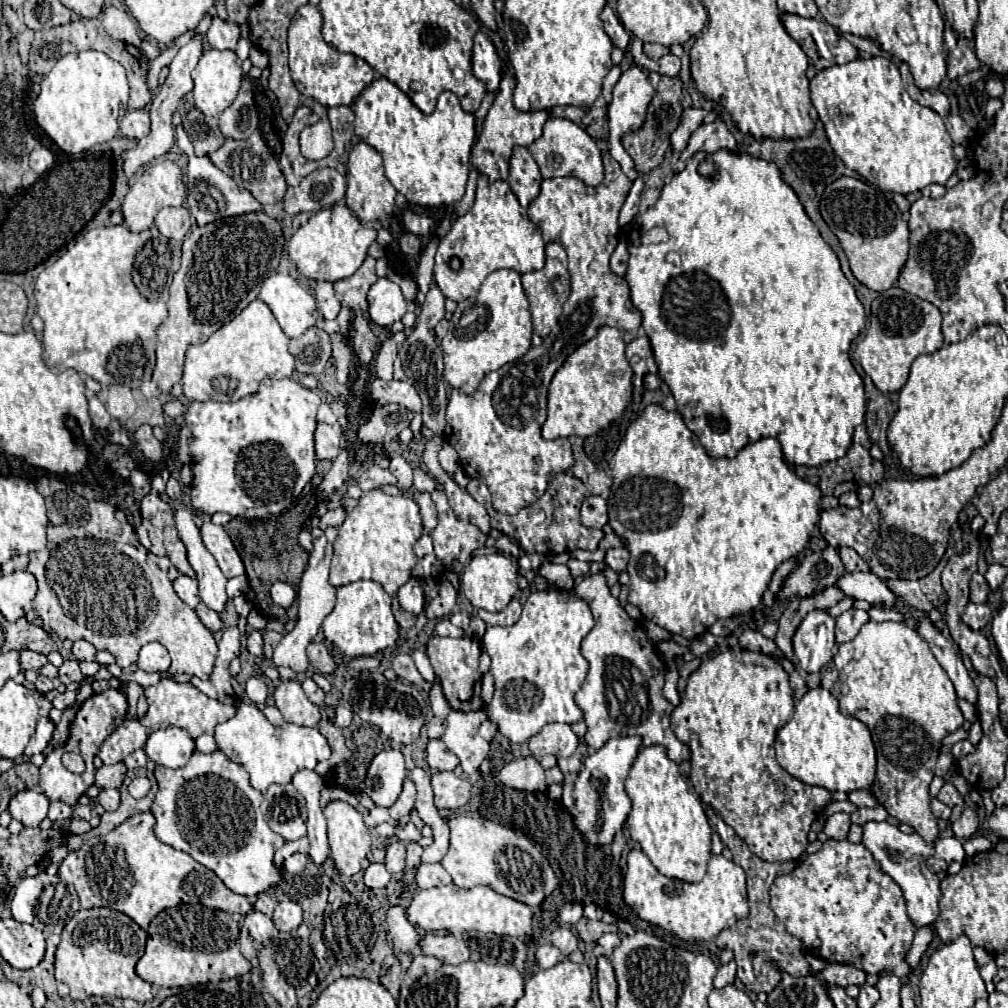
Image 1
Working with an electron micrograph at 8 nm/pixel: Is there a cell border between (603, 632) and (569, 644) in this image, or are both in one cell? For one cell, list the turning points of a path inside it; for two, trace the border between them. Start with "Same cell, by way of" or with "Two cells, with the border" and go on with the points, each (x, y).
Two cells, with the border (581, 599), (587, 601), (595, 619), (595, 627), (583, 638), (580, 647), (583, 658), (589, 663), (588, 674), (584, 681)

